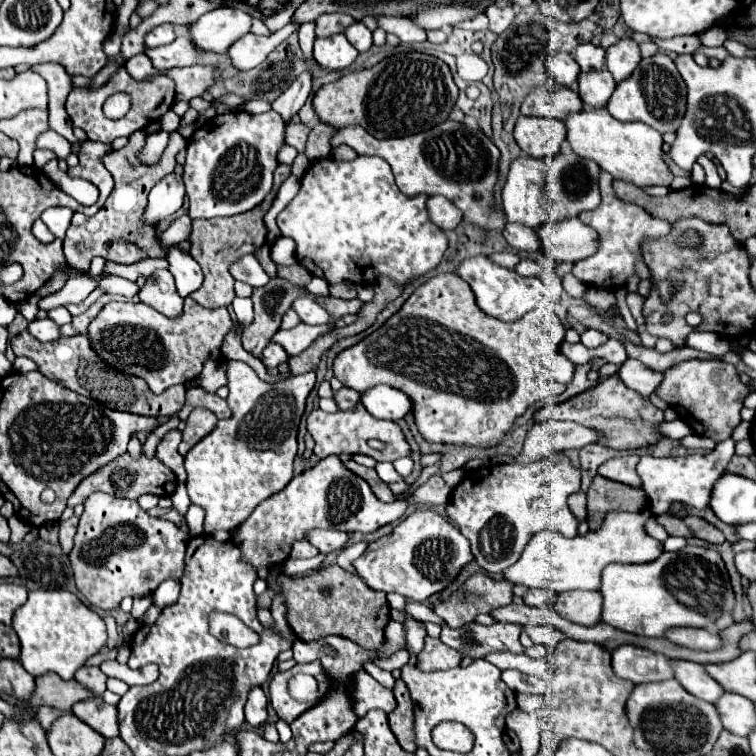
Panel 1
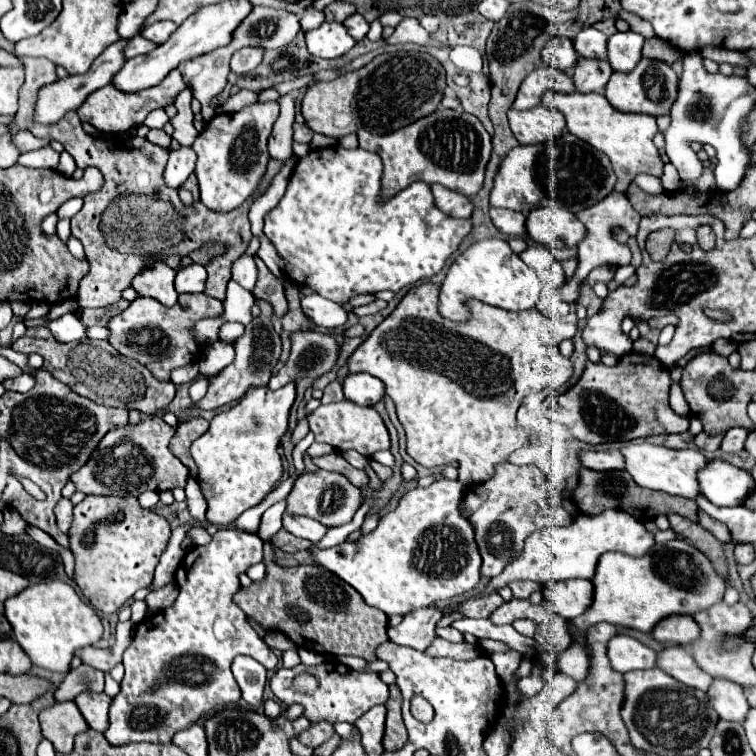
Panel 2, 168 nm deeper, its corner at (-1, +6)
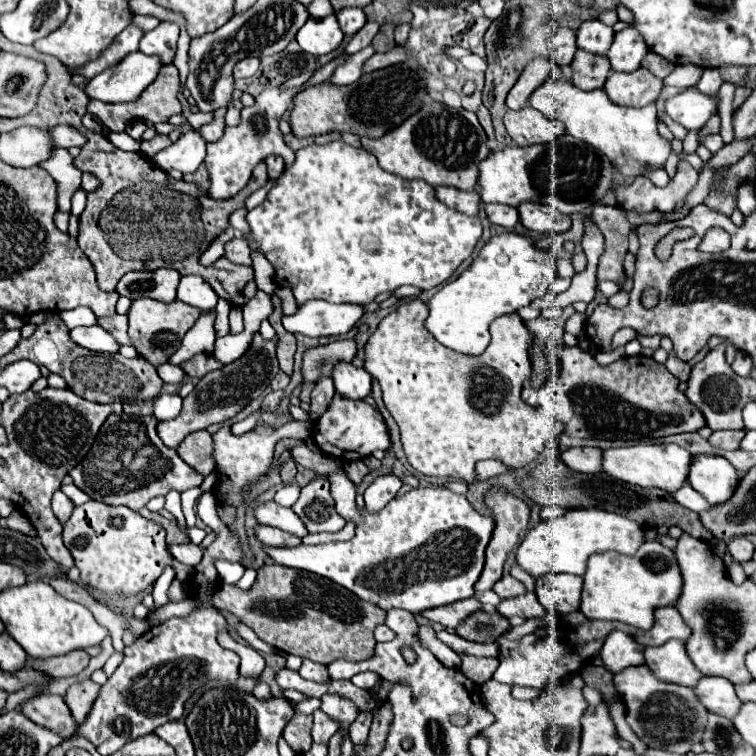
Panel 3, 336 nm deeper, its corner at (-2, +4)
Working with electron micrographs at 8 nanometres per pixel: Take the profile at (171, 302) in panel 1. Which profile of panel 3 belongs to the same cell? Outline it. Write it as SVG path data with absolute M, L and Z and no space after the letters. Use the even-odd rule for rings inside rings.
M175 269L157 271L131 271L125 273L117 285L117 293L129 299L151 297L163 303L175 301L175 291L181 275Z

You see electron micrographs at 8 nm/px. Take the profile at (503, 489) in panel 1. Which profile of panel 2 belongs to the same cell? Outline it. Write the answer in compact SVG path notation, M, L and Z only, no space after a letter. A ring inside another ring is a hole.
M500 463L494 467L494 475L488 481L468 487L464 503L470 511L468 519L476 529L476 543L482 555L482 577L492 579L500 575L502 569L522 551L524 539L536 529L570 523L570 515L562 507L556 509L550 505L548 497L554 493L556 489L538 467L516 467L512 463Z

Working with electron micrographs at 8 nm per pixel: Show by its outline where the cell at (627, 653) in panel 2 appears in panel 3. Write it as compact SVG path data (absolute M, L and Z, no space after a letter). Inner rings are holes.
M613 631L607 635L599 655L601 655L601 663L607 671L619 673L627 667L643 665L645 663L643 651L645 649L639 643L635 643L629 635L625 635L621 631Z

